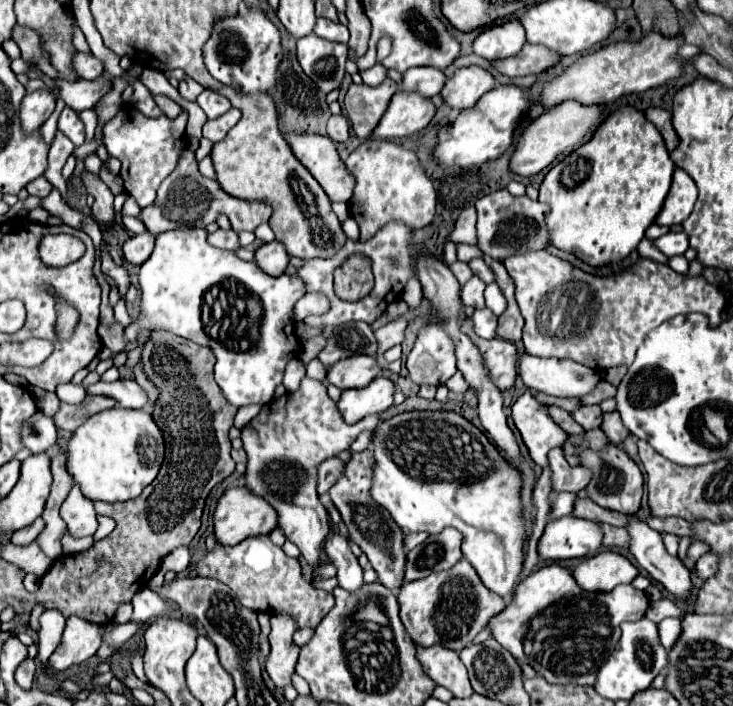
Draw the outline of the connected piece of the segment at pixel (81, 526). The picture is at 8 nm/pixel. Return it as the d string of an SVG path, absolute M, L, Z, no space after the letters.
M72 486L68 498L64 500L64 522L74 536L92 536L98 528L94 504L80 492L78 486Z

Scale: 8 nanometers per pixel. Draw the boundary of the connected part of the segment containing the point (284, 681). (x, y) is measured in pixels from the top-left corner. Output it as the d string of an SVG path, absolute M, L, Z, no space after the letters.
M284 612L272 614L272 632L270 632L272 652L266 660L266 672L270 674L270 678L278 688L284 688L292 682L294 666L300 654L300 646L296 646L292 638L296 630L298 630L296 620L290 614Z

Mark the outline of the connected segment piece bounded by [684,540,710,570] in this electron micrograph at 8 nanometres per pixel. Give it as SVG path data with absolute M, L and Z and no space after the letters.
M694 540L694 542L692 542L692 546L690 546L690 550L688 550L688 558L684 560L684 564L688 566L688 570L692 570L692 568L694 568L694 562L696 562L702 554L706 554L708 550L710 550L710 546L708 546L706 542Z

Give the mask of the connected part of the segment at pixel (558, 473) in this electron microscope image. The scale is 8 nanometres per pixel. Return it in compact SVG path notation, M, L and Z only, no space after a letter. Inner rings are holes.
M554 448L550 454L550 468L552 468L552 486L554 492L578 492L584 490L592 480L592 470L584 466L572 468L564 456L562 448Z

